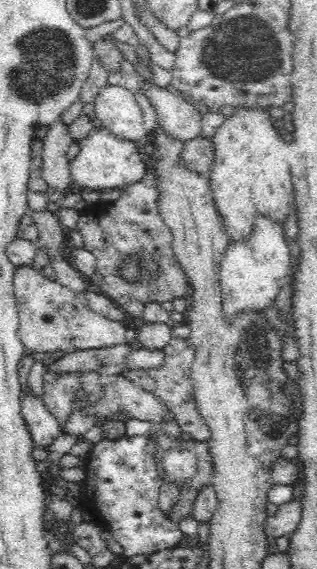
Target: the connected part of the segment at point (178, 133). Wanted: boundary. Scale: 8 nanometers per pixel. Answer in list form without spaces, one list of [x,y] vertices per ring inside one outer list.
[[[143,80],[139,89],[154,105],[158,125],[166,135],[184,143],[200,136],[202,113],[196,104],[190,105],[182,99],[181,94],[171,93],[164,87],[153,86]]]

